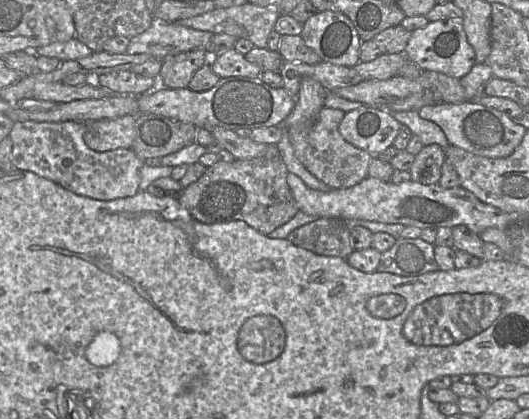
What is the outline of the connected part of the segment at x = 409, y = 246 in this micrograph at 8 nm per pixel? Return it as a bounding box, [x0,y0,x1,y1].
[376,237,440,276]

